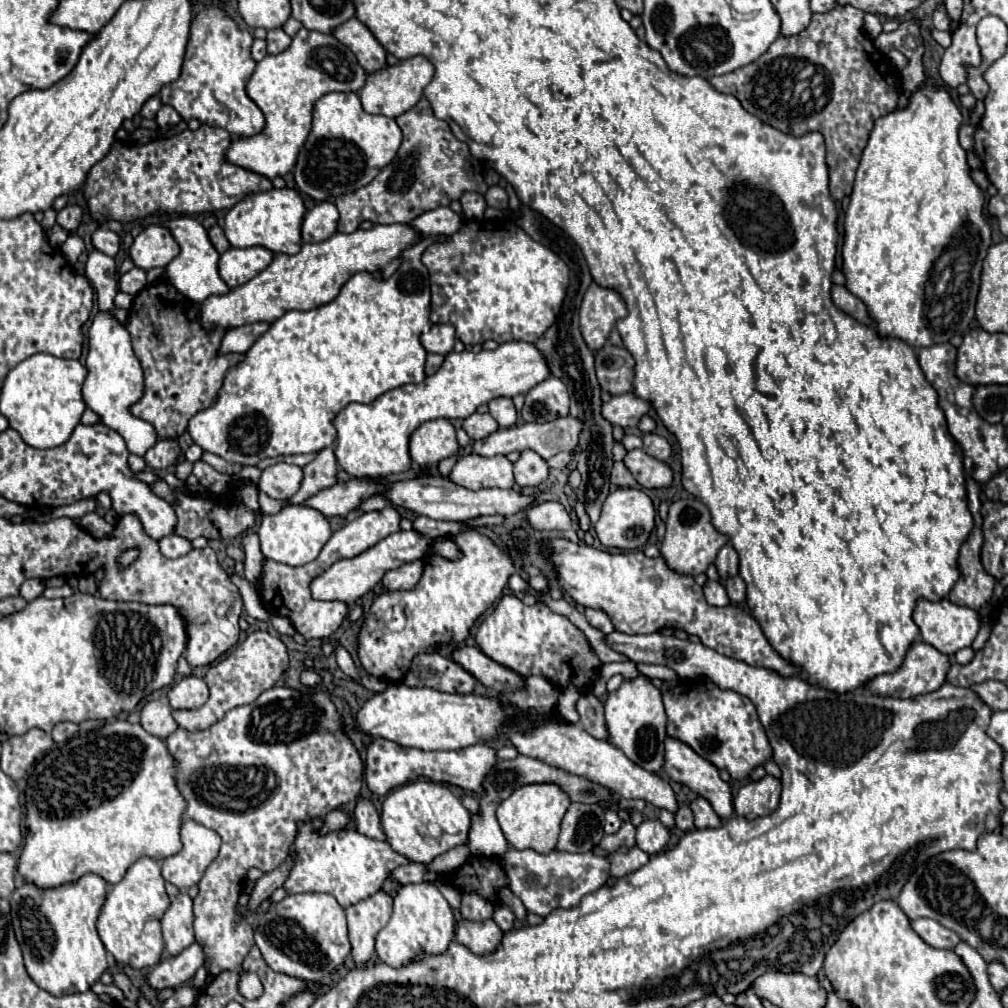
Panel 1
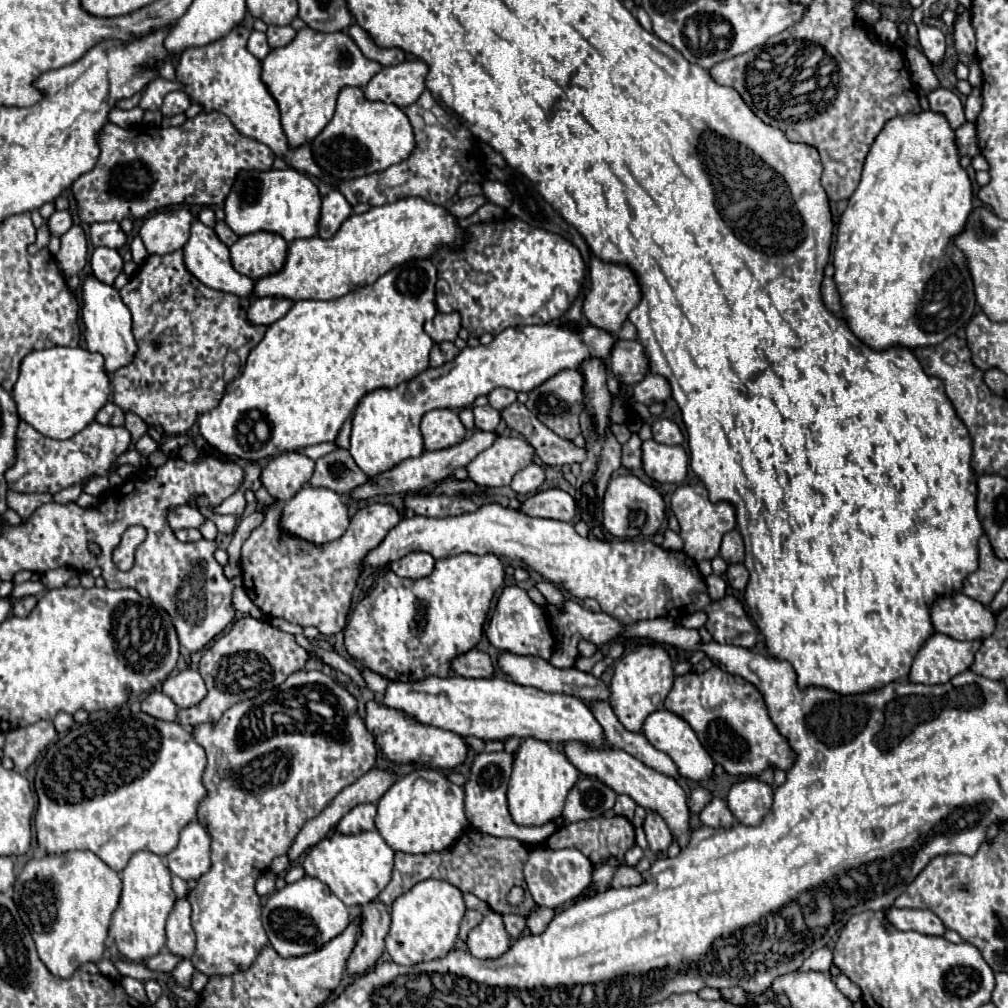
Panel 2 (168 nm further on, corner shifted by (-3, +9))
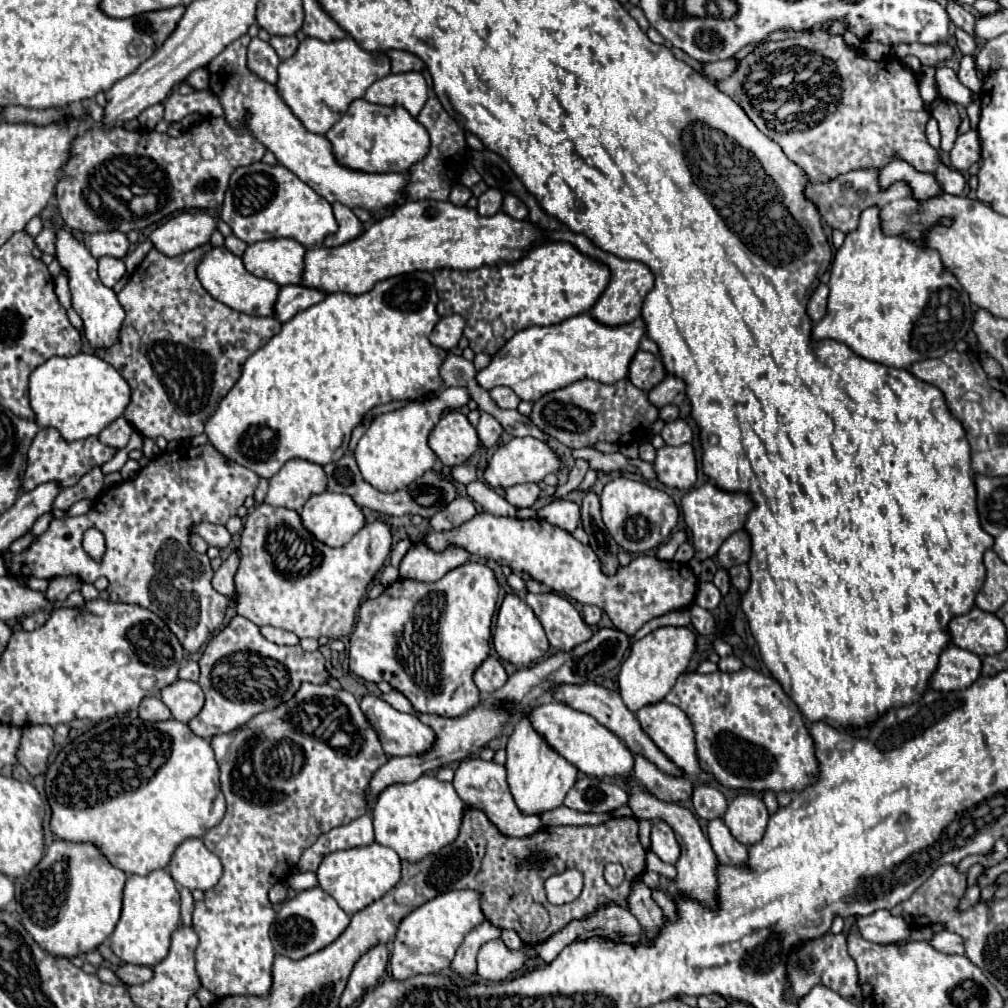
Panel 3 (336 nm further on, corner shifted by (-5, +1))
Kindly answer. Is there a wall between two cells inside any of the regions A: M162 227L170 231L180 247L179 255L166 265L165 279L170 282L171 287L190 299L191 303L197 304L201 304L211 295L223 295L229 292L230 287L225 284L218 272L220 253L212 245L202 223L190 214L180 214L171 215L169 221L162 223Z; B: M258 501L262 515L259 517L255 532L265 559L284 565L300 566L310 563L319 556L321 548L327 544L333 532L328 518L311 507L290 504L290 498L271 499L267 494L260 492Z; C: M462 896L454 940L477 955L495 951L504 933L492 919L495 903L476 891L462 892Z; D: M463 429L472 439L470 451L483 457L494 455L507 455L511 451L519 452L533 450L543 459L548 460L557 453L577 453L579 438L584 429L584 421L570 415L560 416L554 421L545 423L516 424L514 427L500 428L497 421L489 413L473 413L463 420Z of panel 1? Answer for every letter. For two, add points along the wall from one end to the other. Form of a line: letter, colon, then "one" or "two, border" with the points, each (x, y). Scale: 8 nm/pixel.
A: one
B: two, border (289, 505), (274, 514), (262, 514)
C: two, border (459, 916), (461, 915), (464, 918), (473, 920), (491, 918)
D: two, border (499, 428), (484, 438), (472, 442)

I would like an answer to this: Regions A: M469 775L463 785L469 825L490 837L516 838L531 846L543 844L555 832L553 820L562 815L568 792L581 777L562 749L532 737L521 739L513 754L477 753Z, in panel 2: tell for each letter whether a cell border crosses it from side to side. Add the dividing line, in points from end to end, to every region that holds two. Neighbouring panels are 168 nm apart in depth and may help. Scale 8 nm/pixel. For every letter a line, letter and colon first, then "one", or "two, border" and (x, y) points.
A: two, border (513, 754), (511, 772), (506, 787), (506, 803), (510, 816), (522, 825), (552, 823)

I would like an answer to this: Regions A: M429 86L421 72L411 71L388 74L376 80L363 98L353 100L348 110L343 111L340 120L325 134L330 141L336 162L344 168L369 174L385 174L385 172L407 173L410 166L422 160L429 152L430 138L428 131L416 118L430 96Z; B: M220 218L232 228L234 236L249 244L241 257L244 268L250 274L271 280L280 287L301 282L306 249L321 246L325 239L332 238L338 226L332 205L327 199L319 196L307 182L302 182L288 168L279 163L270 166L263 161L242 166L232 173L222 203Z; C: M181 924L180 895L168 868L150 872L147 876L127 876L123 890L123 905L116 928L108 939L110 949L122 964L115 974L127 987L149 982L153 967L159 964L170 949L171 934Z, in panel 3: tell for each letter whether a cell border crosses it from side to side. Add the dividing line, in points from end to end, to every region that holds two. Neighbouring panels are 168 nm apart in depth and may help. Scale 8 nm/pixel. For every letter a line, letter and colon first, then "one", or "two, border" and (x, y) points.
A: two, border (364, 97), (372, 103), (399, 105), (415, 118)
B: two, border (249, 245), (262, 239), (289, 237), (295, 239), (305, 249)
C: two, border (122, 963), (137, 965), (152, 967)

